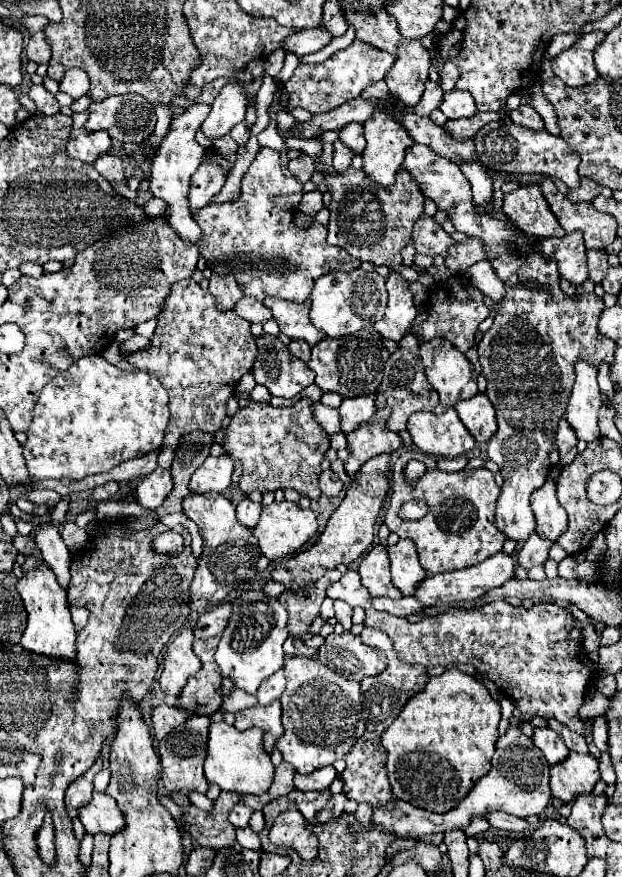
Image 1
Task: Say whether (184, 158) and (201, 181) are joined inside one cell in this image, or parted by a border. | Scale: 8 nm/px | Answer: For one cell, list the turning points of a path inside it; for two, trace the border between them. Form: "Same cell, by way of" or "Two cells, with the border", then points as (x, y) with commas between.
Two cells, with the border (193, 212), (190, 210), (190, 203), (188, 198), (191, 177), (199, 168), (199, 165), (201, 165), (201, 163), (203, 163), (204, 160), (206, 160)

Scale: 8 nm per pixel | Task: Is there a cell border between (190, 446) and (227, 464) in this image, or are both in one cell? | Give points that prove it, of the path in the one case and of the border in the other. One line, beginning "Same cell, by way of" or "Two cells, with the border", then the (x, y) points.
Two cells, with the border (190, 494), (188, 484), (191, 480), (191, 475), (193, 475), (193, 473), (195, 473), (195, 471), (205, 462), (205, 459), (208, 459), (210, 456)

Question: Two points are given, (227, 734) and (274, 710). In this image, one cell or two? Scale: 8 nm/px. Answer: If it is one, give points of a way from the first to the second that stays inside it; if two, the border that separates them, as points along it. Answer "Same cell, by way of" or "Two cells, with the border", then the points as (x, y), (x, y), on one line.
Two cells, with the border (234, 725), (239, 731), (246, 731), (247, 729), (253, 727), (263, 730), (262, 744), (264, 750), (270, 754)

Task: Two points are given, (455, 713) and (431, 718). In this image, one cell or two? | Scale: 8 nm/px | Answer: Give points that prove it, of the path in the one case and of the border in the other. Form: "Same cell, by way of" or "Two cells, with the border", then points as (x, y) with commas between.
Same cell, by way of (431, 711)

